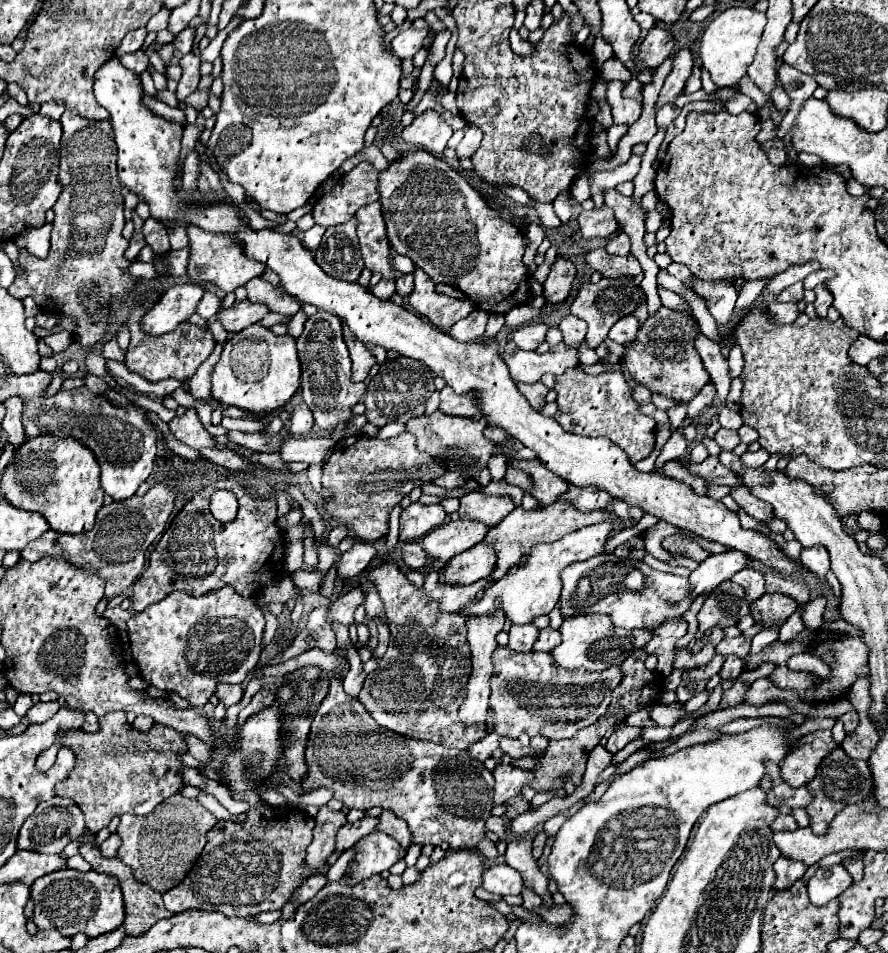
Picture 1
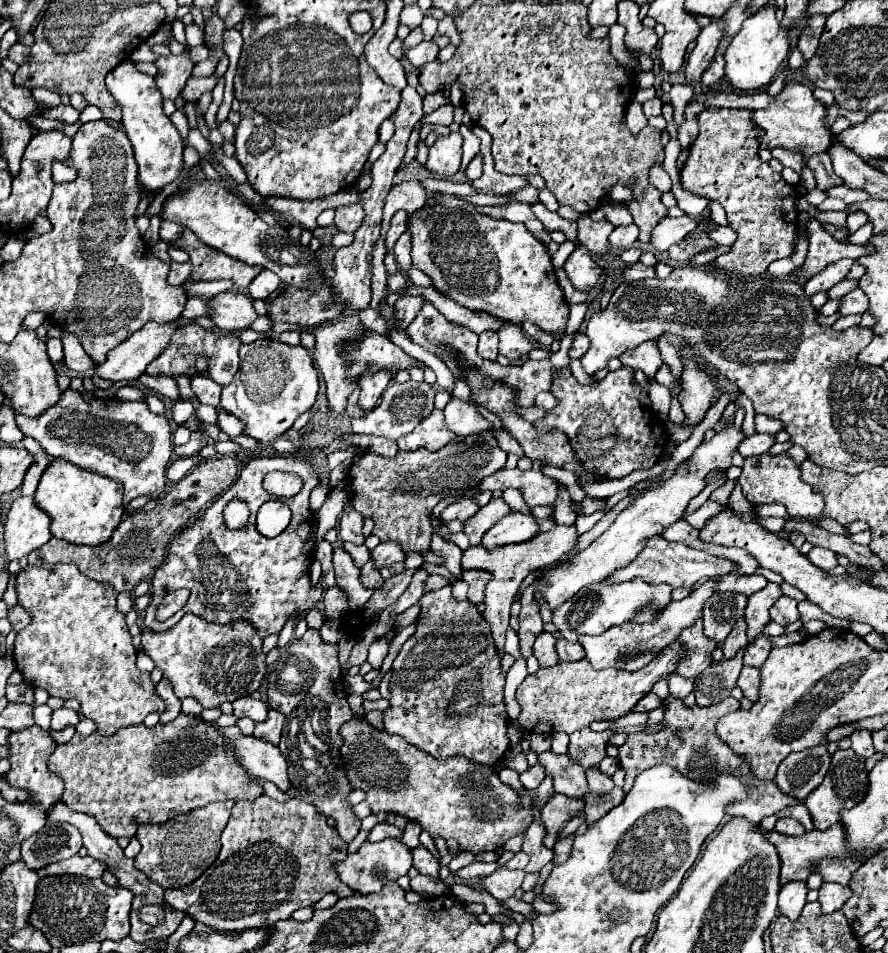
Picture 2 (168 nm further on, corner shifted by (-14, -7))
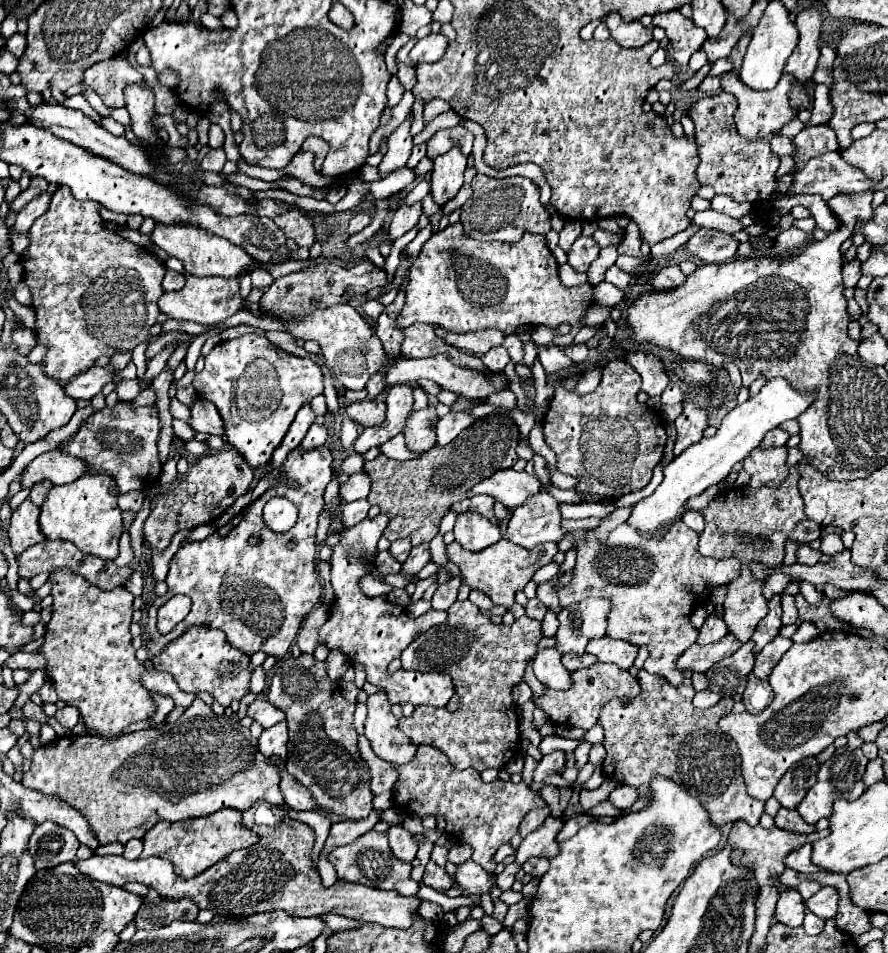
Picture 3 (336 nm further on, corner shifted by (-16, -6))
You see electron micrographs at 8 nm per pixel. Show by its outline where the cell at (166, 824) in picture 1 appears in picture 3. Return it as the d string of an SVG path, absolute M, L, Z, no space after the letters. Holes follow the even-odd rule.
M222 808L216 814L210 814L208 818L194 818L194 820L184 820L184 822L158 822L148 834L144 836L144 850L142 858L148 856L160 856L168 862L174 864L174 872L180 878L194 878L202 874L206 868L222 860L226 854L238 848L248 848L252 846L258 838L250 830L244 830L240 826L240 816L242 812L238 810L228 810Z

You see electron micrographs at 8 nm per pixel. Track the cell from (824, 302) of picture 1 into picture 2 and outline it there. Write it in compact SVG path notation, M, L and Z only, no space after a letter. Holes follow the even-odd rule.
M854 289L850 291L840 305L840 315L856 315L856 313L864 313L868 311L868 297L864 295L862 289Z

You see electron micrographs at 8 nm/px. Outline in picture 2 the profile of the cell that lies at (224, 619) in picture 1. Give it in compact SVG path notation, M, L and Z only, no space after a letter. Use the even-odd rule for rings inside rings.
M188 613L168 631L142 633L142 649L174 685L176 697L194 697L202 707L220 707L224 701L252 695L266 673L262 639L246 621L222 627Z

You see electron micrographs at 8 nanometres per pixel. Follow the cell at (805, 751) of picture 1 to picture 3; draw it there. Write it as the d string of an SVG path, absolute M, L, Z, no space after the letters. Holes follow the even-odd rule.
M804 758L792 766L792 770L786 770L784 778L778 782L774 790L774 798L784 806L784 808L796 808L804 794L814 786L816 774L818 774L820 762L812 758Z

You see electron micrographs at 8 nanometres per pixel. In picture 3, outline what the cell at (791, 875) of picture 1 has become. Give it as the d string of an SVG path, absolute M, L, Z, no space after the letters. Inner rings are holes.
M790 888L790 890L784 890L784 894L780 896L778 900L778 906L776 906L776 920L786 924L786 926L802 926L802 920L804 920L804 898L798 890Z

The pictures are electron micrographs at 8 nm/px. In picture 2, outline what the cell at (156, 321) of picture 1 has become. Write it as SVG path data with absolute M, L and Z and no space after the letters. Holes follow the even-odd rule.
M176 321L168 325L146 323L142 331L136 331L130 339L126 339L126 343L120 343L114 351L110 351L108 359L96 367L94 375L112 383L138 379L146 371L146 365L164 351L174 327L178 327Z

